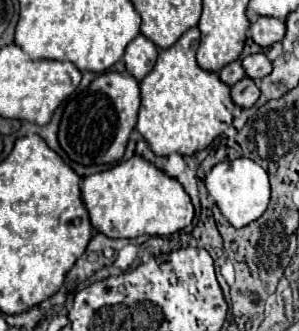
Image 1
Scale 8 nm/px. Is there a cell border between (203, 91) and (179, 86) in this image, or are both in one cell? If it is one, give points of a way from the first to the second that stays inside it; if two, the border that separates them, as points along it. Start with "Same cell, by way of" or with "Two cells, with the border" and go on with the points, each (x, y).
Same cell, by way of (190, 86)

